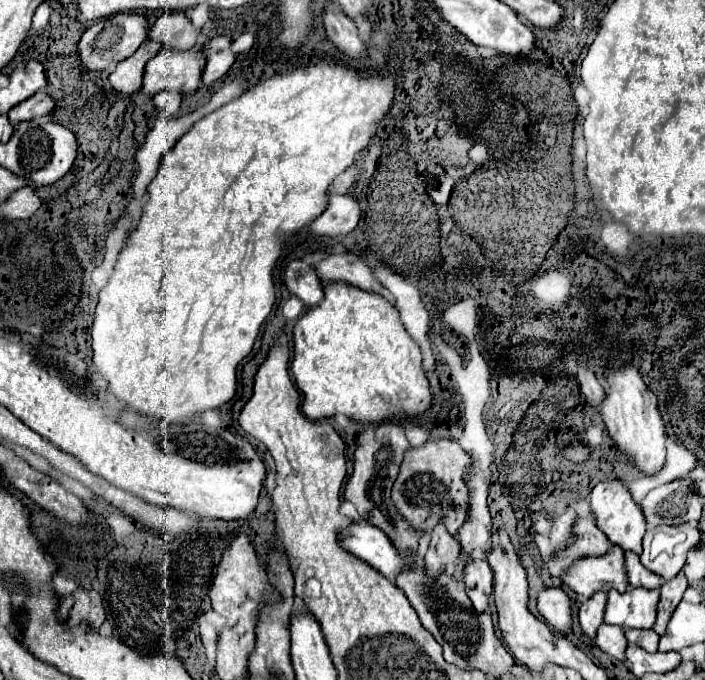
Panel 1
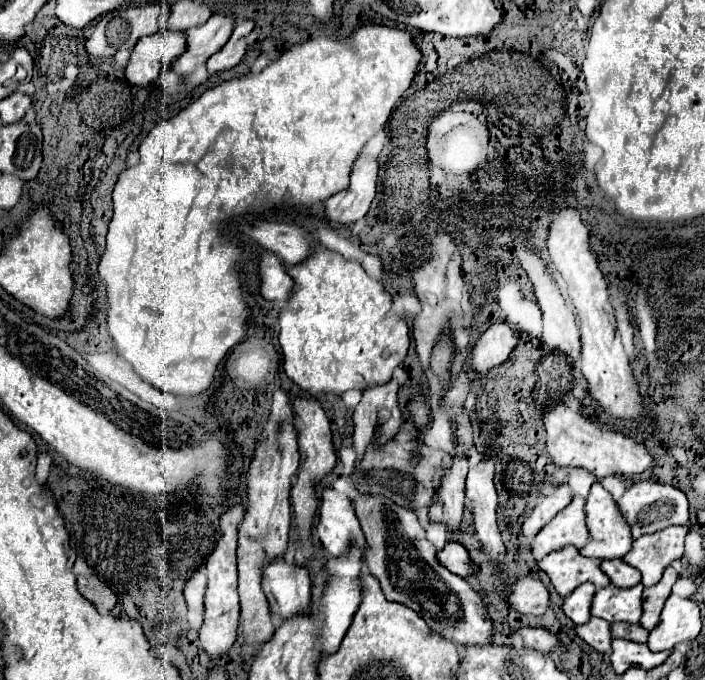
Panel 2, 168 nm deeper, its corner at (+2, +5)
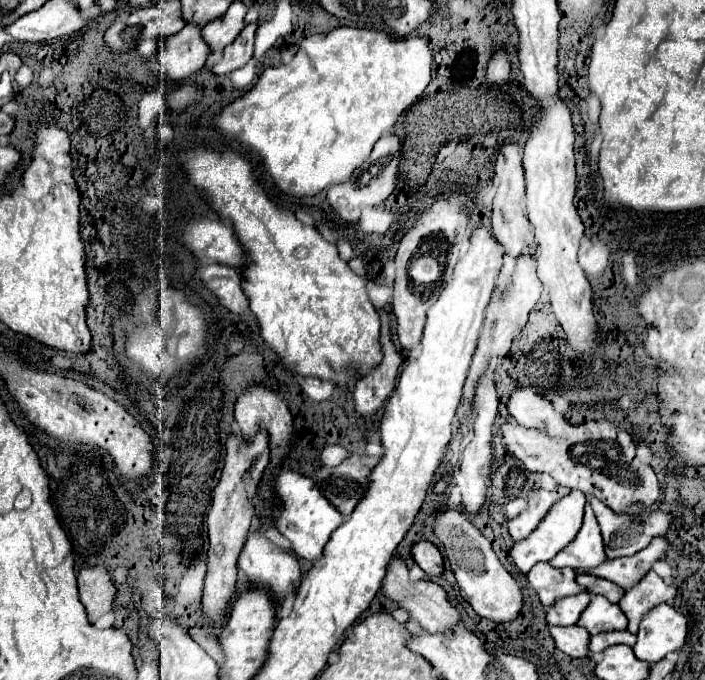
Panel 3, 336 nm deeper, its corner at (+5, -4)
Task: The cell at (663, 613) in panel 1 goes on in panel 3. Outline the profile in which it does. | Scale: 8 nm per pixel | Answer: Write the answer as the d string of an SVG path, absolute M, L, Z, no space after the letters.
M649 571L637 585L627 589L619 601L619 607L627 617L627 631L635 635L635 631L639 629L639 619L643 617L643 611L647 611L647 607L673 601L673 597L675 597L675 587L665 585L655 571Z

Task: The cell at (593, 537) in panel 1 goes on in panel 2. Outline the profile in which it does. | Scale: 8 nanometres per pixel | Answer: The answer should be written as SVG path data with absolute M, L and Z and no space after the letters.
M574 498L566 510L558 512L552 522L548 522L532 542L532 554L536 560L542 560L552 550L560 550L568 544L586 546L590 542L590 532L584 520L584 500Z

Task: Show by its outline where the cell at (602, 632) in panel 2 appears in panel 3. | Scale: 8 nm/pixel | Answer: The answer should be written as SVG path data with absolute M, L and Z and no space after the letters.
M571 625L571 627L549 627L551 639L555 641L555 647L559 651L563 651L569 657L587 657L587 631L583 631L583 627L579 625Z

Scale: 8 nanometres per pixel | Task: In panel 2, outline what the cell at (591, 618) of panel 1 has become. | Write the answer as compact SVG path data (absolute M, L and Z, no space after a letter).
M586 582L578 586L568 598L564 598L564 614L574 622L574 624L586 624L590 620L590 604L596 594L596 586Z

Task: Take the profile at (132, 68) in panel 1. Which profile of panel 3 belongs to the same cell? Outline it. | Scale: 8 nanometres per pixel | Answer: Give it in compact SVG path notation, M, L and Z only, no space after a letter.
M187 23L177 35L163 41L159 61L169 79L185 79L205 65L211 49L197 23Z

